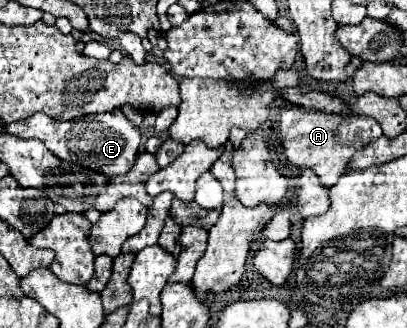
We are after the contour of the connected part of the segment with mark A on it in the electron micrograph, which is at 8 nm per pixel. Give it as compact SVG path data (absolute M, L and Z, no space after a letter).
M279 100L279 140L283 150L281 158L285 158L287 164L295 168L313 170L319 176L319 184L325 188L335 186L337 176L347 172L351 156L381 134L381 126L369 116L325 114Z

